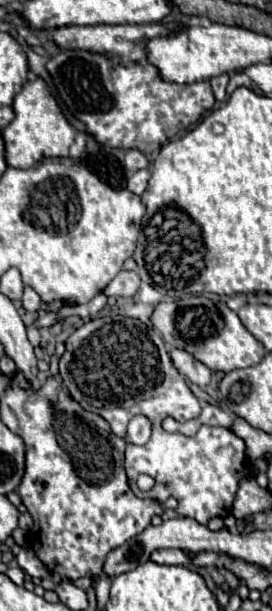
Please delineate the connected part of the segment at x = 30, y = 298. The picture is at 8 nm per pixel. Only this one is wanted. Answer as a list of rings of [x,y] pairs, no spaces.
[[[25,287],[25,293],[23,293],[23,307],[25,307],[29,313],[37,313],[39,307],[41,307],[41,299],[39,299],[39,295],[37,295],[31,287]]]

